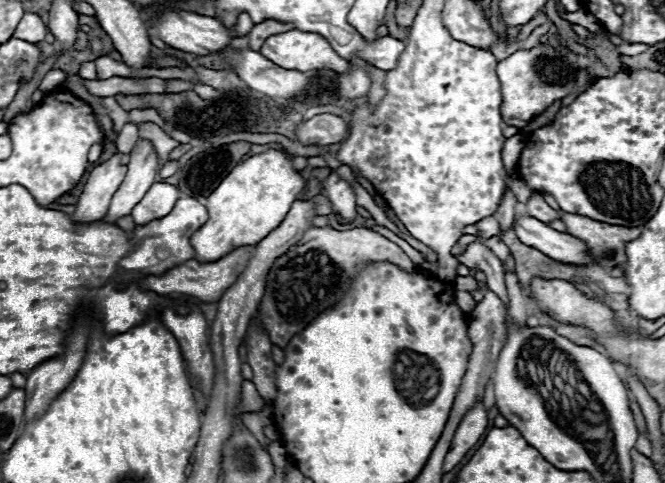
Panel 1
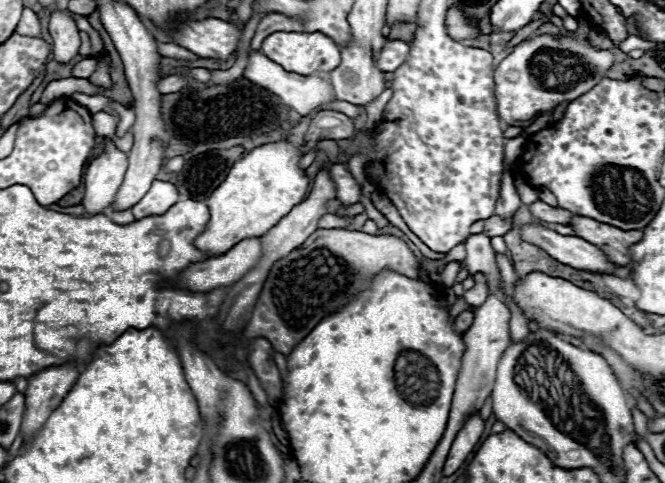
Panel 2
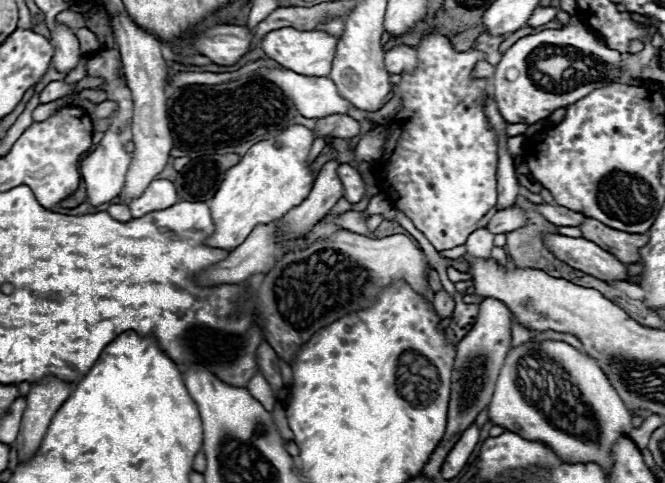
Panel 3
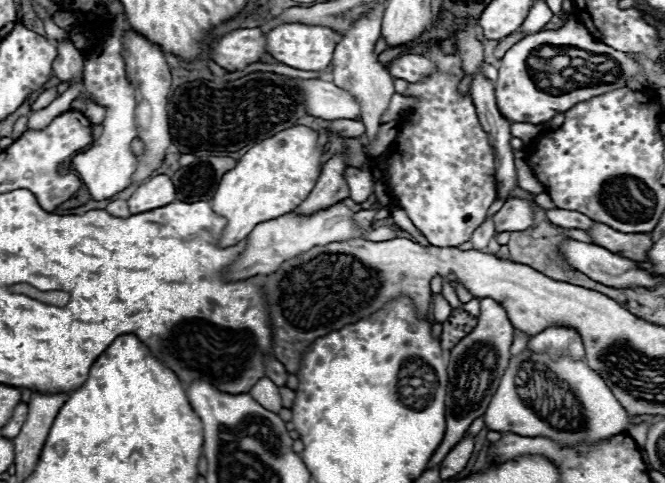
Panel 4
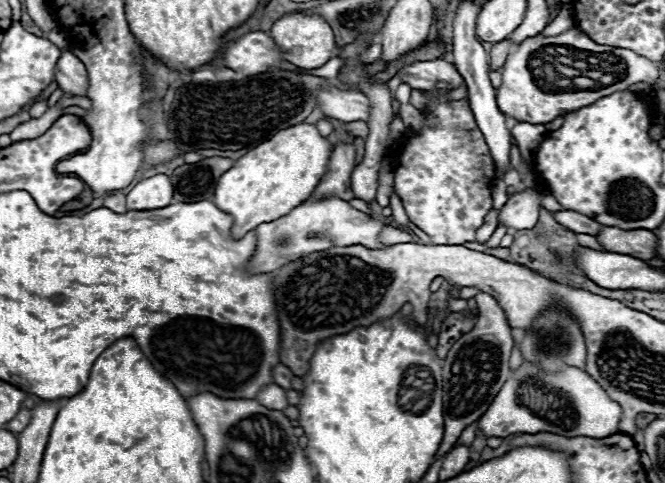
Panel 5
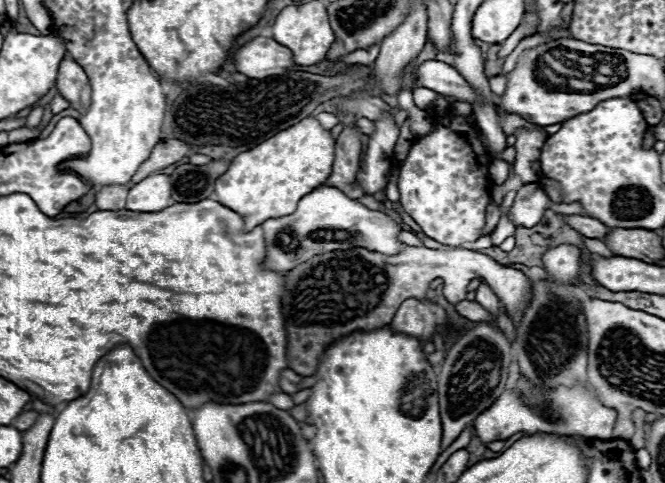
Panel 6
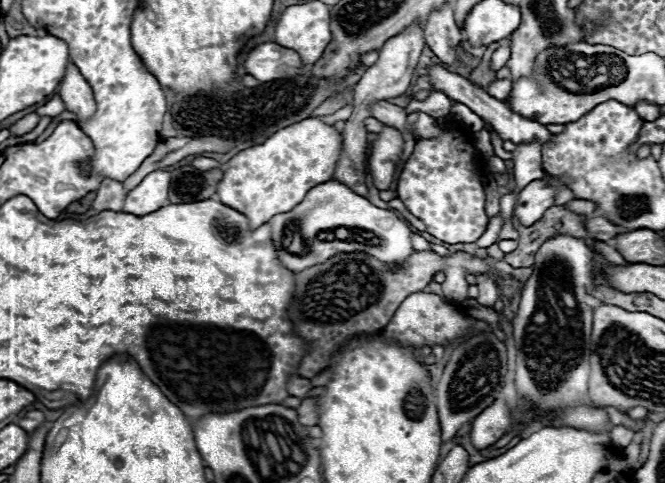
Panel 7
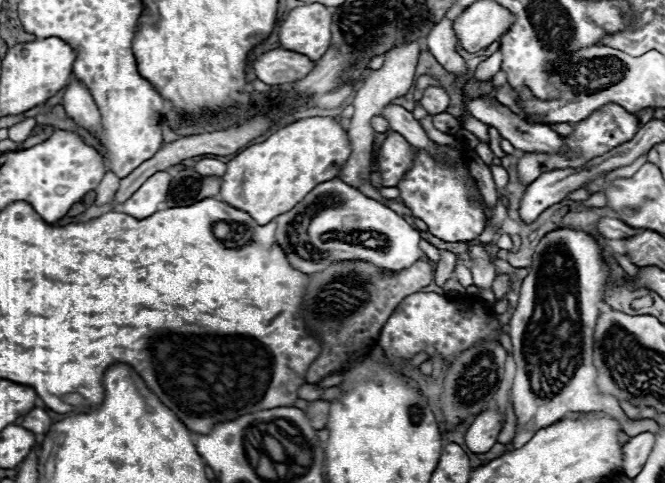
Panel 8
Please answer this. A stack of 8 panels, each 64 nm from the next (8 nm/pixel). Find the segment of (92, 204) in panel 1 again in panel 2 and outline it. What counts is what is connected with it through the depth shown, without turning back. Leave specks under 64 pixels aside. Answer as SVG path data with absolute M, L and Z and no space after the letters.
M110 140L104 152L90 160L84 176L84 198L82 208L84 216L104 214L106 208L112 204L128 166L128 156L120 152L114 142Z

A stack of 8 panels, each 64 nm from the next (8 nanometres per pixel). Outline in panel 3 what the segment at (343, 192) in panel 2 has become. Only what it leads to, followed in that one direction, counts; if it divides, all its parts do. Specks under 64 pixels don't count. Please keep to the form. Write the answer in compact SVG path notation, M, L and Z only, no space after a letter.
M340 164L338 166L338 178L342 180L342 186L344 186L344 198L352 204L360 202L364 196L362 176L354 168L350 168L348 164Z

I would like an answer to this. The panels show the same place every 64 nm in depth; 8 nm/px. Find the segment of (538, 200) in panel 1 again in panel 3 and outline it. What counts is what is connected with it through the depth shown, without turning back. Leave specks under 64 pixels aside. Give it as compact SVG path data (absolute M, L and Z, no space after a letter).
M536 204L536 210L552 224L556 226L578 226L584 222L584 216L580 212L572 212L562 206L550 206L550 204Z

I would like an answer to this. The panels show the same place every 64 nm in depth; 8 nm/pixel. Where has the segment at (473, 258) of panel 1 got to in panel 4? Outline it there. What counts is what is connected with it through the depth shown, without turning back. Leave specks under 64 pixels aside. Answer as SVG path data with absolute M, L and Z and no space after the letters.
M488 218L482 226L478 226L478 228L474 230L474 234L472 234L472 238L470 238L472 248L478 250L478 252L484 252L484 248L488 246L488 242L490 242L494 236L496 236L494 224L492 224L492 218Z

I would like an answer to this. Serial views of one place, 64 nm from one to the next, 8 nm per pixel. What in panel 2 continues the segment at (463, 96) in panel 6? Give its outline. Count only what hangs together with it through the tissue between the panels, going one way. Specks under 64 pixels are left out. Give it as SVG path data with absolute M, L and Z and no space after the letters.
M386 40L380 54L376 56L376 64L382 72L394 72L408 56L408 44L402 40Z

